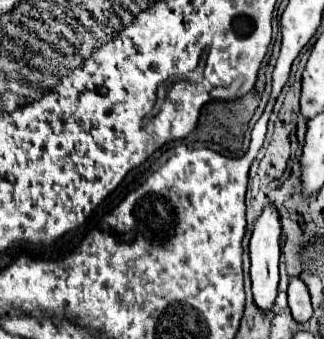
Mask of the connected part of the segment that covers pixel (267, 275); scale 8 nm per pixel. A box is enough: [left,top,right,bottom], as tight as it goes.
[250,204,282,310]

